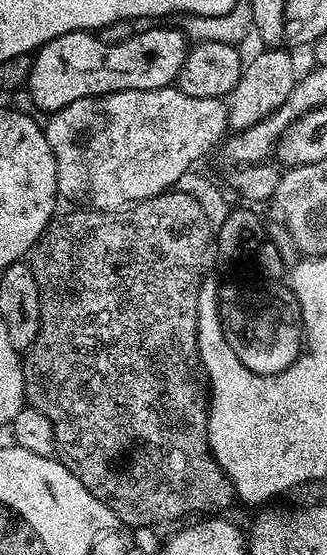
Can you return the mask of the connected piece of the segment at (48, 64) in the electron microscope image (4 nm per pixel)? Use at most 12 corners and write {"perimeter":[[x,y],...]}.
{"perimeter":[[146,29],[115,45],[65,33],[33,54],[28,90],[57,111],[177,82],[188,39]]}

